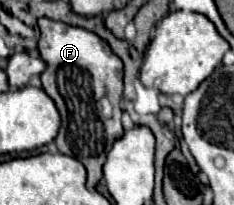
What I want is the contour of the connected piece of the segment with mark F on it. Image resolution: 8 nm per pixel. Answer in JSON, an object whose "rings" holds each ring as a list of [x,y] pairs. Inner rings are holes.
{"rings":[[[40,17],[38,27],[40,27],[38,51],[42,61],[46,63],[46,71],[40,75],[42,89],[56,103],[62,117],[62,125],[54,143],[60,153],[76,157],[86,167],[88,171],[86,187],[94,189],[102,177],[106,153],[112,149],[112,143],[118,137],[122,137],[124,131],[120,123],[122,111],[118,107],[118,101],[122,97],[122,75],[124,75],[122,61],[110,49],[110,45],[106,45],[106,41],[102,41],[96,33],[90,33],[88,29],[78,29],[48,17]],[[106,93],[114,95],[118,93],[116,95],[118,99],[112,99],[114,115],[110,119],[98,113],[98,101],[100,97],[108,97]]]}

